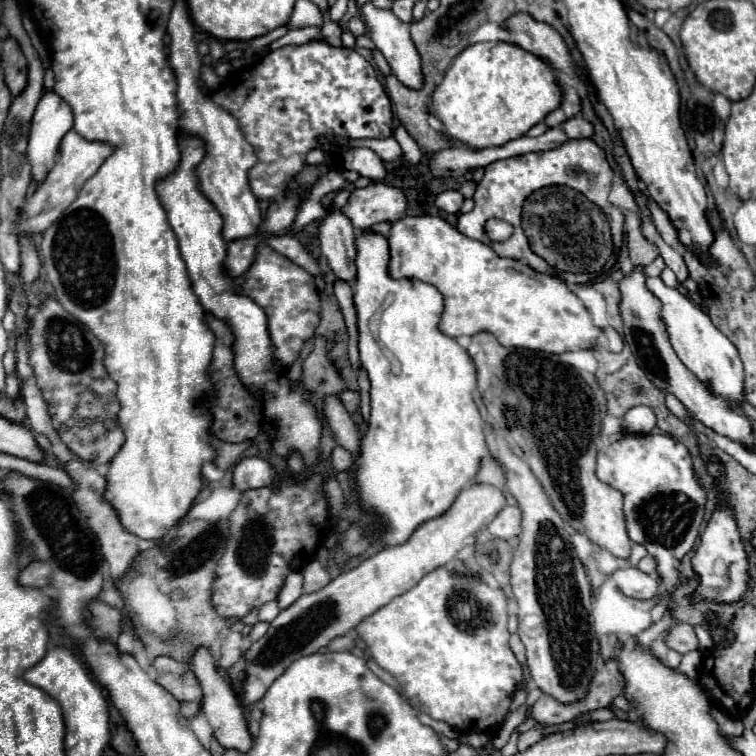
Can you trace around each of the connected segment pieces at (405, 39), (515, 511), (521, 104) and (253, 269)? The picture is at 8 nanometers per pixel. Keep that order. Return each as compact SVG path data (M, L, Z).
M366 2L362 6L362 16L368 24L368 30L370 30L370 38L372 42L376 44L376 48L384 54L384 58L388 60L392 72L398 76L398 80L412 88L412 90L420 90L424 86L424 74L422 74L422 60L418 56L418 50L414 46L414 42L410 40L410 24L404 24L400 22L390 10L380 10L380 8L374 8L370 2Z
M506 506L490 524L488 524L488 532L494 536L494 538L500 538L500 540L514 540L518 534L520 534L520 518L522 518L522 512L518 506Z
M478 42L464 48L432 94L432 108L444 122L446 136L472 148L504 146L506 142L524 136L534 124L542 122L554 108L558 108L558 104L562 104L562 92L558 92L558 78L550 64L508 42Z
M260 244L258 256L246 274L246 282L240 292L250 296L264 308L268 316L270 336L276 348L274 356L278 358L278 362L282 362L282 368L288 370L298 358L304 342L314 336L314 330L320 322L320 296L316 292L316 286L312 284L312 276L288 258L270 250L266 244Z

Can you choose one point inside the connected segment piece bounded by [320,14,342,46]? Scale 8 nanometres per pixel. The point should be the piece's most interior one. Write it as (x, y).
(330, 32)

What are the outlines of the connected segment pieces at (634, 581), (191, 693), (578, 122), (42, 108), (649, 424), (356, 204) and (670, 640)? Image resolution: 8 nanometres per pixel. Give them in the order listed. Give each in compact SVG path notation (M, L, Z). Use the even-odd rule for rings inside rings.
M620 568L614 572L614 580L626 596L636 600L652 600L660 594L660 580L638 568Z
M158 656L150 666L150 676L162 688L166 688L182 706L182 714L192 720L202 708L202 688L186 662L178 662L170 656Z
M574 116L574 118L566 120L566 122L562 124L562 128L564 128L564 132L566 132L572 140L592 138L592 134L594 134L594 126L592 126L588 120L584 120L582 116Z
M44 92L32 118L28 142L28 160L32 164L32 176L38 182L42 182L54 166L58 146L72 124L74 118L66 100L56 92Z
M634 406L632 410L626 412L624 420L624 430L632 434L650 434L656 428L656 416L652 408L646 406Z
M370 182L366 188L354 190L342 208L354 228L364 230L384 220L400 220L408 208L408 198L402 188L386 182Z
M676 622L670 630L666 630L664 632L664 642L666 642L668 648L674 648L680 654L698 648L694 628L690 624L686 624L686 622Z

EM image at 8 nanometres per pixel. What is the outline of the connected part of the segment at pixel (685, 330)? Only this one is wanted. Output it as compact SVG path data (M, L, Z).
M646 276L646 288L662 302L662 320L666 324L670 342L688 370L692 370L700 380L708 380L710 388L724 396L732 406L744 398L744 372L738 358L736 346L712 324L708 314L704 314L696 304L692 304L678 288L664 284L660 276Z

